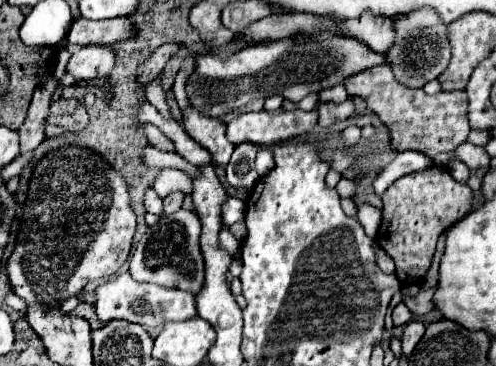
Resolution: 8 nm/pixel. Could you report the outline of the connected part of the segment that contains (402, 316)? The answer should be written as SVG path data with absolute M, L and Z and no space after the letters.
M399 303L393 309L393 321L395 321L395 325L405 325L407 321L411 321L411 317L413 317L413 313L407 309L405 303Z

